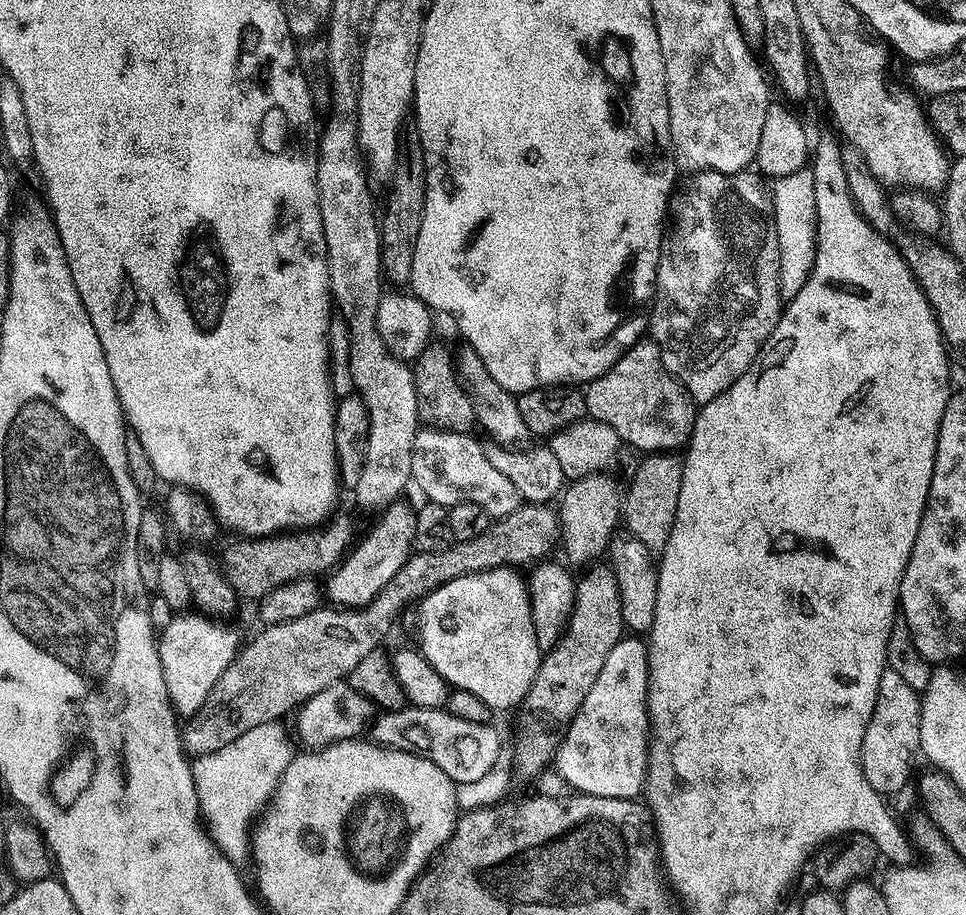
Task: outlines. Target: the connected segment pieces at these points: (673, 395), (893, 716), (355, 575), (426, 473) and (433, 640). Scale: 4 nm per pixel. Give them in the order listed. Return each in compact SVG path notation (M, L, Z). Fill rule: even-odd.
M651 338L637 341L622 358L618 358L618 362L614 362L610 371L597 380L588 381L583 393L587 415L610 426L625 445L641 448L641 453L680 450L692 436L697 405L684 385L666 370L660 346Z
M885 667L882 678L878 682L878 694L874 702L874 714L870 714L870 726L866 726L866 738L862 738L860 751L860 765L866 774L866 782L874 786L877 794L885 798L895 797L902 786L906 786L913 779L912 763L920 752L920 701L921 693L916 692L894 670Z
M394 502L382 513L380 522L347 553L345 559L336 565L327 577L328 596L331 603L340 610L361 610L372 603L372 599L383 590L402 570L408 557L414 552L414 522L416 514L413 505L405 502ZM360 544L360 545L359 545ZM336 603L336 604L335 604Z
M424 426L417 429L414 438L413 453L411 454L411 474L415 487L425 495L424 498L429 503L452 507L458 502L474 502L476 506L481 506L486 510L488 516L497 520L512 513L520 505L520 499L514 484L510 482L504 474L494 469L494 464L490 462L487 451L474 438L471 433L444 431Z
M495 568L490 572L466 574L438 586L419 601L420 613L416 624L420 627L418 651L435 672L453 689L468 690L470 694L486 696L486 686L494 682L516 682L516 670L526 670L526 660L541 660L542 650L534 638L532 607L525 577L511 568ZM510 636L520 636L518 646L512 646Z

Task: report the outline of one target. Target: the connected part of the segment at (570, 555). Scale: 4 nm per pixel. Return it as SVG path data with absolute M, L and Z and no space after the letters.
M607 471L591 472L589 476L571 481L559 497L558 515L562 531L562 552L564 548L565 556L563 559L569 565L584 564L583 566L588 566L599 561L603 557L600 555L603 552L605 555L609 551L610 545L617 535L616 527L618 529L621 527L622 488L621 485L620 488L616 485L614 477L608 475Z

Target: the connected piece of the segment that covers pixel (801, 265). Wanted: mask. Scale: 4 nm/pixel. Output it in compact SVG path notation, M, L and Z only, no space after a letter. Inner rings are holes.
M805 166L794 174L777 176L770 184L772 221L778 234L780 259L780 298L787 302L806 286L816 253L816 211L814 210L814 174ZM772 184L772 188L771 188Z

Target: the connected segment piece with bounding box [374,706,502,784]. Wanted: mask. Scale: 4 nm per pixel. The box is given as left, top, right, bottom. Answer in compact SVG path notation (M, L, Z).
M401 706L389 711L388 732L380 732L374 737L382 748L393 748L402 752L415 752L425 760L434 762L453 782L462 784L477 782L498 758L502 741L492 729L491 723L462 722L454 718L444 708L413 708Z

